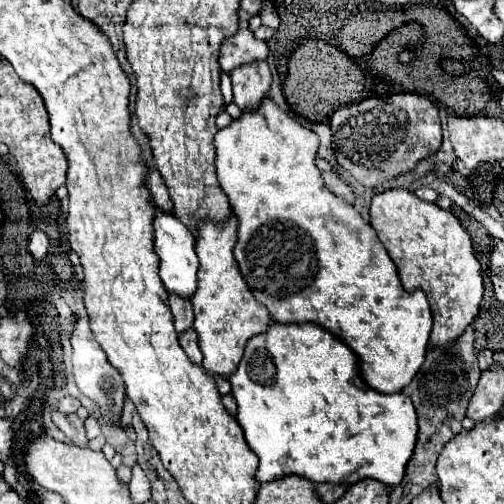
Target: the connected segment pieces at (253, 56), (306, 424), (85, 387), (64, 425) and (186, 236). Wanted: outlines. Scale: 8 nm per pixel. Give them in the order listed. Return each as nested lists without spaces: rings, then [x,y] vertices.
[[[239,28],[235,36],[223,40],[219,64],[225,72],[229,72],[241,64],[267,58],[267,52],[269,48],[263,40],[257,40],[249,28]]]
[[[271,322],[269,328],[261,334],[255,334],[249,338],[245,346],[245,354],[235,368],[235,372],[229,376],[231,382],[231,394],[237,400],[237,422],[245,432],[245,440],[251,446],[251,450],[259,456],[259,470],[257,470],[257,480],[259,482],[271,482],[277,478],[283,478],[287,474],[297,474],[305,476],[313,482],[345,482],[345,484],[355,484],[361,478],[375,478],[387,486],[397,486],[403,478],[403,470],[407,460],[411,458],[411,448],[415,448],[415,434],[417,434],[417,414],[411,404],[411,400],[403,394],[381,394],[373,388],[369,388],[360,378],[358,371],[358,358],[353,354],[353,350],[343,344],[337,336],[327,332],[325,328],[321,330],[319,324],[315,322],[301,322],[301,324],[281,324],[281,322]]]
[[[81,318],[75,326],[75,332],[71,336],[71,346],[73,346],[73,374],[77,380],[79,390],[89,396],[91,400],[99,402],[101,406],[101,414],[105,420],[113,420],[113,416],[121,414],[123,408],[123,398],[125,398],[125,384],[119,376],[119,372],[109,364],[107,354],[103,352],[103,348],[95,342],[91,328],[89,328],[89,318]]]
[[[53,412],[53,422],[61,428],[61,432],[77,446],[87,448],[87,434],[85,434],[85,422],[77,416],[77,414],[61,414],[61,412]]]
[[[157,208],[155,214],[155,252],[161,258],[161,266],[159,266],[159,274],[161,280],[167,288],[167,292],[179,296],[179,298],[193,298],[197,292],[197,270],[199,270],[199,258],[195,254],[195,238],[189,232],[189,228],[175,216],[175,214],[165,214]]]

